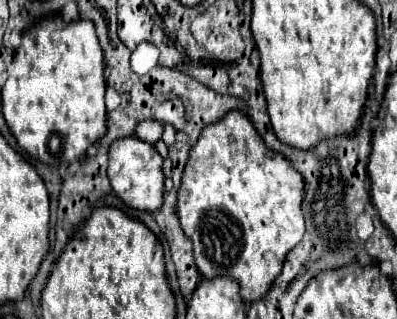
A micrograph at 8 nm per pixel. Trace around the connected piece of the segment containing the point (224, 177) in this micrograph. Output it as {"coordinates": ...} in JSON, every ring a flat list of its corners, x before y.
{"coordinates":[[229,111,221,121,207,125,189,151,177,191,177,217,193,243,201,275,233,277,241,285,241,297,257,301,269,291,285,255,303,239,301,201,301,173,263,143,245,113]]}

